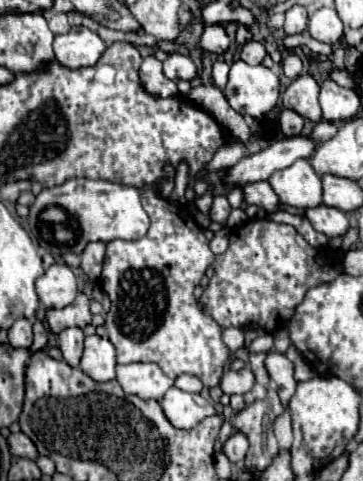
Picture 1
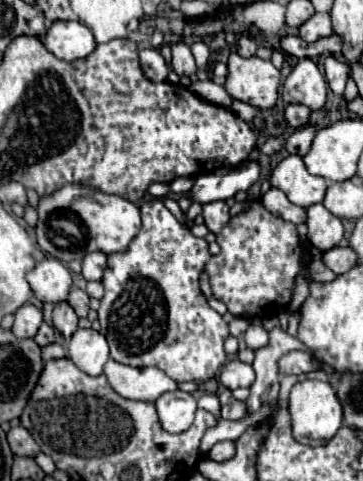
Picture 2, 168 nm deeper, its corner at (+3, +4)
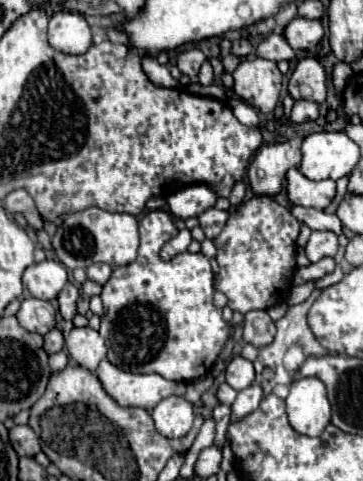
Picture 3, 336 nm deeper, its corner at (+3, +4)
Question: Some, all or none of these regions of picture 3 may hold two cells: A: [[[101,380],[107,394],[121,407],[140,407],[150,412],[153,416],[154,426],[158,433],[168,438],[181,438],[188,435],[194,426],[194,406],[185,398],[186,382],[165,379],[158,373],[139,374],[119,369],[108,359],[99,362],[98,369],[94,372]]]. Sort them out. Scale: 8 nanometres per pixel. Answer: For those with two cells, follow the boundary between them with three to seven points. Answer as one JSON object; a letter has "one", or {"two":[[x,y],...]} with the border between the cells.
{"A":{"two":[[184,396],[177,394],[165,396],[151,412]]}}

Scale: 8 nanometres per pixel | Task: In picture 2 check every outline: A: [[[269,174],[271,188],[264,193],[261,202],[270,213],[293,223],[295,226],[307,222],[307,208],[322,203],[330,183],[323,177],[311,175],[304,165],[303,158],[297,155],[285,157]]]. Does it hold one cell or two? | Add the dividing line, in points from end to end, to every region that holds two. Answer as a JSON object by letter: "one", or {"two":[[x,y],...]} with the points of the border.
{"A":{"two":[[271,186],[276,186],[292,202],[302,206],[305,210]]}}

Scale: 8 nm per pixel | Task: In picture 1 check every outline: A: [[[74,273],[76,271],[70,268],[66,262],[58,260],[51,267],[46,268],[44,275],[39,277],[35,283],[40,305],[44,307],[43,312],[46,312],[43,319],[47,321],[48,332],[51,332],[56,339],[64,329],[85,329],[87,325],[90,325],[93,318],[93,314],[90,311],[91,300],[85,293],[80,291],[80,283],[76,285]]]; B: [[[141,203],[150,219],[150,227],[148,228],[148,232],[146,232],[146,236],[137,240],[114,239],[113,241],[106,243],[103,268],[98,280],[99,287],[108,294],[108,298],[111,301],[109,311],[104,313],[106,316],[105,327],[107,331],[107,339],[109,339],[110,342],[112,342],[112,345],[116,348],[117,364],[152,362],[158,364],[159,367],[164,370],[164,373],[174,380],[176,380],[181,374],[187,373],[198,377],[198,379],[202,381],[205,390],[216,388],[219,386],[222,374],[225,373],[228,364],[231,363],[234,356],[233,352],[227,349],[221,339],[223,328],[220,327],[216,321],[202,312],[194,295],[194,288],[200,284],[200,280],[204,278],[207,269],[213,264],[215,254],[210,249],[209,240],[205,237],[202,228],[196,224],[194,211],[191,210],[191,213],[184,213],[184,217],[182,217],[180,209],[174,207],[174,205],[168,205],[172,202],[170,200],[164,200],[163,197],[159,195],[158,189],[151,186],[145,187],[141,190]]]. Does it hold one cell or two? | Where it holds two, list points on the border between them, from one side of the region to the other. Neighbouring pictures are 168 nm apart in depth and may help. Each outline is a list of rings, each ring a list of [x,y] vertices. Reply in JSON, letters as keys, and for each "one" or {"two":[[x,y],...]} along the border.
{"A":{"two":[[79,290],[73,301],[62,308],[44,308]]},"B":"one"}

